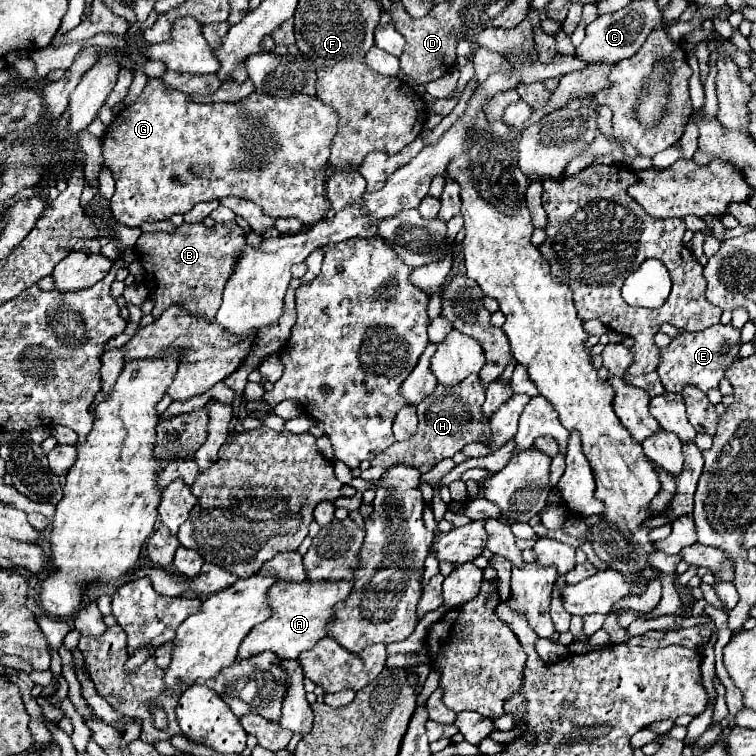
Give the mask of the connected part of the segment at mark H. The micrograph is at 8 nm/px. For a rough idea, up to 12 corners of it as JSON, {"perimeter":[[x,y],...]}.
{"perimeter":[[479,375],[437,385],[419,431],[361,473],[380,479],[397,462],[421,473],[465,443],[491,437]]}

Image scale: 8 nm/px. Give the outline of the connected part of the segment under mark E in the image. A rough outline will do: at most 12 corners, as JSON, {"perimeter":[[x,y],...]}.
{"perimeter":[[685,329],[659,351],[667,391],[717,389],[741,329]]}

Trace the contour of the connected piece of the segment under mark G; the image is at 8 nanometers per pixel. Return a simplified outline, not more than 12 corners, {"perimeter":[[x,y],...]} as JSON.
{"perimeter":[[149,79],[103,135],[127,227],[243,197],[315,225],[339,117]]}

